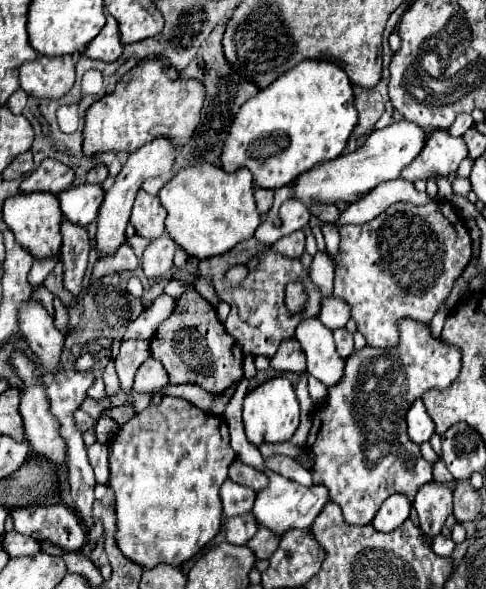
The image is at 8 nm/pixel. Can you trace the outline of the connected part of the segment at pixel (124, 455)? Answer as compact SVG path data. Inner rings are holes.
M163 396L159 404L149 404L143 412L135 414L127 424L123 424L111 444L109 444L109 464L111 464L111 476L109 476L109 486L115 492L115 502L117 502L117 546L119 550L135 564L145 566L145 568L155 568L157 564L171 564L171 566L181 566L183 562L191 560L211 538L215 538L215 534L221 528L221 518L223 518L223 510L221 510L221 502L219 502L219 488L221 484L227 480L227 470L231 466L235 458L235 452L231 450L229 444L229 428L227 424L223 424L221 418L207 414L203 410L199 410L197 406L193 406L191 402L183 400L183 398L171 398L171 396Z

